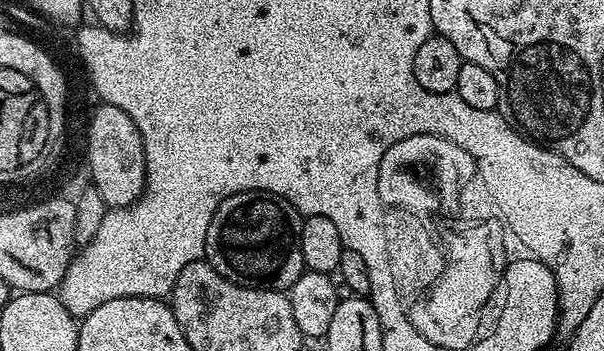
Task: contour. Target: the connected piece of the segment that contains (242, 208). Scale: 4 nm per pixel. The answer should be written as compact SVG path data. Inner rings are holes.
M237 191L232 197L228 197L224 202L218 204L218 208L214 210L214 216L208 225L208 233L206 234L205 262L210 263L212 269L216 269L216 273L220 273L226 279L231 279L234 283L239 283L245 287L263 287L269 291L289 292L290 286L300 278L304 270L304 253L300 253L300 229L302 228L302 221L303 216L298 214L297 209L280 197L263 195L261 191Z

